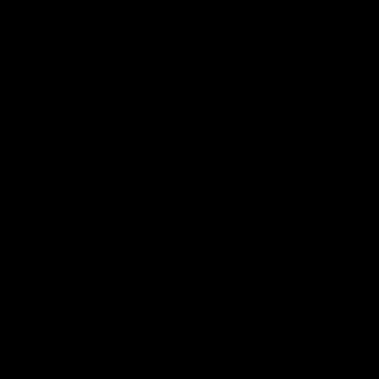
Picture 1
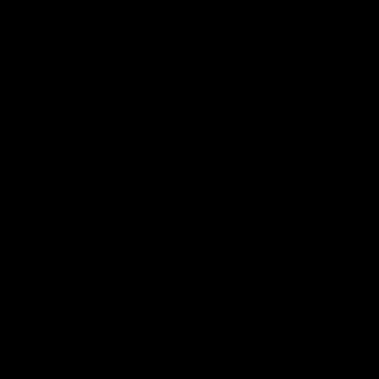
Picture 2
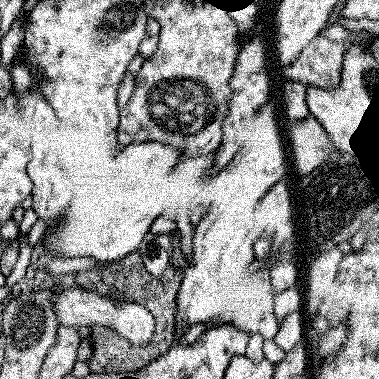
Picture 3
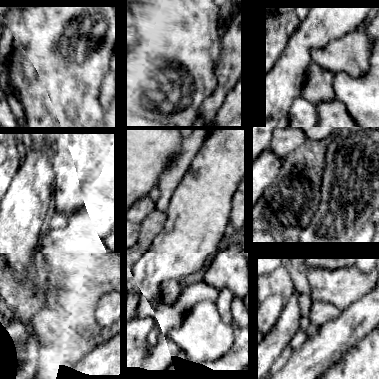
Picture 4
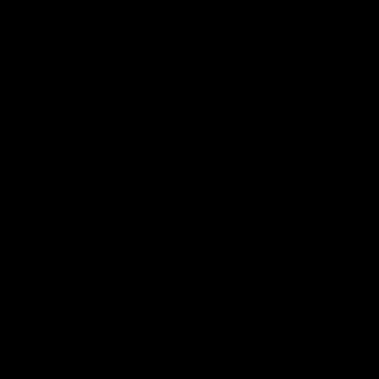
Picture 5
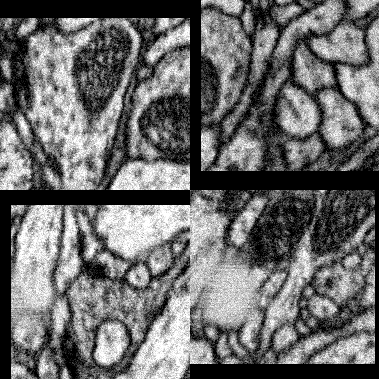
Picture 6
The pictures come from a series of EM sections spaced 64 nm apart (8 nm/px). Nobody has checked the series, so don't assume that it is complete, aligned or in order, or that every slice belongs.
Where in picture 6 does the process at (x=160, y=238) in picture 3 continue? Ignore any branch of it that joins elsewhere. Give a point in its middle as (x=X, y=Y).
(x=140, y=278)

